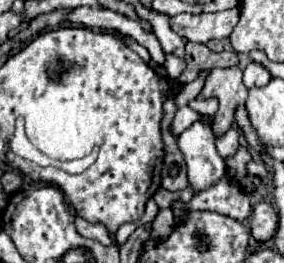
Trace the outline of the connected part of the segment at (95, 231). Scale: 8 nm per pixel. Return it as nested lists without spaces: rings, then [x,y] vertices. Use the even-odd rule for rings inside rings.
[[[76,215],[76,219],[74,219],[74,223],[76,223],[76,229],[78,229],[80,235],[84,235],[84,237],[88,237],[88,239],[96,239],[96,241],[100,241],[102,245],[112,245],[112,239],[110,239],[110,235],[108,235],[108,231],[106,231],[104,225],[88,223],[86,219],[82,219],[82,217],[78,217],[78,215]]]

